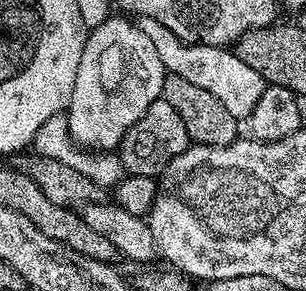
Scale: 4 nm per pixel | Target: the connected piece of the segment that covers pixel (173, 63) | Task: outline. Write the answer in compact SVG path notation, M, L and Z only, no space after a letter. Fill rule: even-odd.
M141 16L138 17L137 23L139 29L149 38L149 42L153 42L153 50L157 50L157 58L161 58L164 69L170 75L194 82L197 86L201 86L201 90L209 90L209 94L214 94L236 120L246 121L253 106L257 106L257 100L268 86L267 81L261 78L261 74L253 70L253 66L241 62L241 58L237 58L237 54L230 47L187 44L181 38L177 38L173 30L161 26L161 22L153 22L153 18Z

